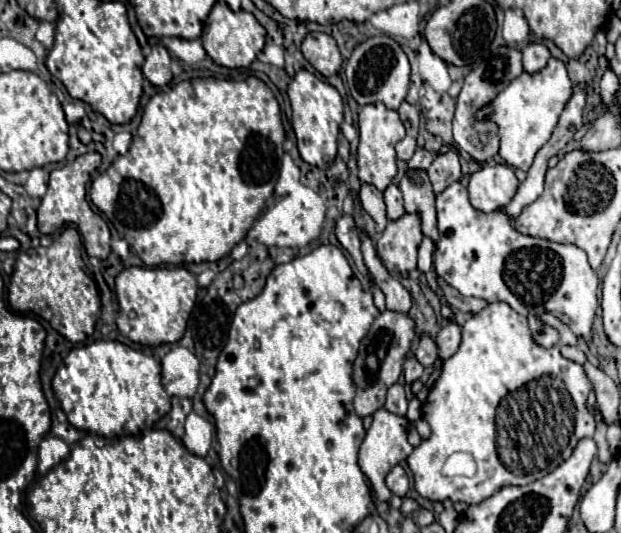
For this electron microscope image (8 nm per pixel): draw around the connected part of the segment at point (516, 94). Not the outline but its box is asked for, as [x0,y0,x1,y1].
[479,58,573,170]

